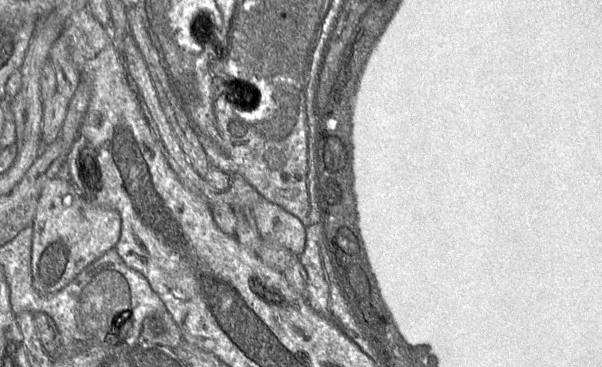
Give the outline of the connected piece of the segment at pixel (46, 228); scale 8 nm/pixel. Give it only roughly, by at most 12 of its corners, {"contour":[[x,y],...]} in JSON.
{"contour":[[56,176],[33,227],[33,286],[52,295],[121,234],[118,211]]}

